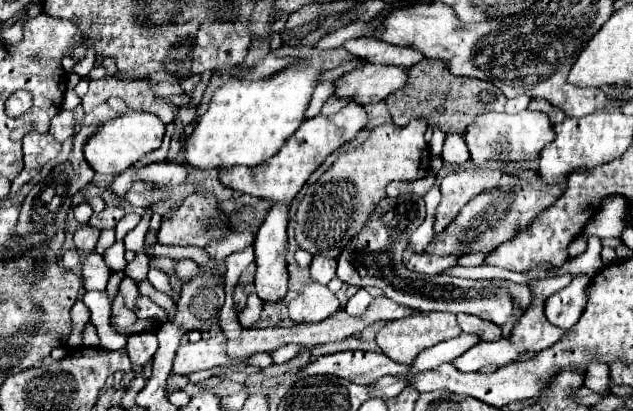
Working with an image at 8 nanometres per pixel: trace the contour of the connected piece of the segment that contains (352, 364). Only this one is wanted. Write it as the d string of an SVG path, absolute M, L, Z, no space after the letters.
M349 350L317 358L299 374L299 378L313 374L331 374L355 384L373 384L381 376L409 376L409 368L411 364L397 364L381 352Z

